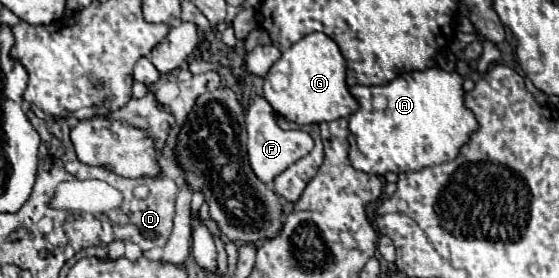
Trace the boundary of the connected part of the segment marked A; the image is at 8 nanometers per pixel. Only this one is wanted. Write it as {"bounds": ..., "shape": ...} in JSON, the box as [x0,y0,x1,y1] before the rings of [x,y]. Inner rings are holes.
{"bounds":[348,67,480,175],"shape":[[[434,67],[404,73],[388,85],[350,87],[350,93],[360,105],[348,119],[348,159],[352,167],[372,175],[386,175],[388,171],[420,171],[424,167],[452,161],[480,129],[474,113],[464,103],[462,83],[464,79],[456,71]]]}

